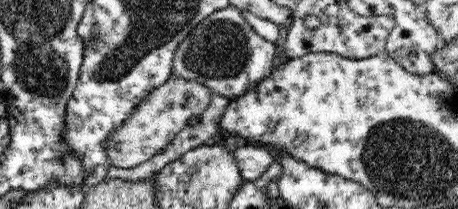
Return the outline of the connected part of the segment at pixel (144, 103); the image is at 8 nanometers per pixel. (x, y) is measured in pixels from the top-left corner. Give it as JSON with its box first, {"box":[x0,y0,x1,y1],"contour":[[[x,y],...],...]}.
{"box":[103,78,212,169],"contour":[[[170,78],[154,87],[135,104],[133,113],[103,142],[111,165],[130,169],[150,160],[176,138],[192,117],[203,114],[210,104],[211,96],[212,92],[207,86],[186,79]]]}

